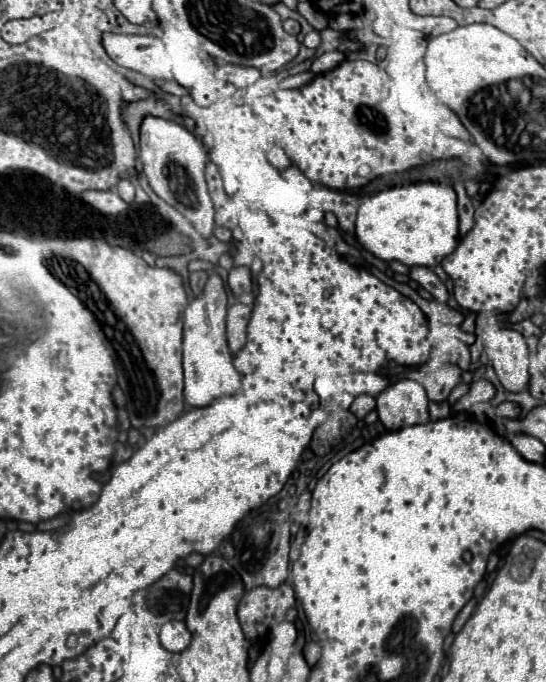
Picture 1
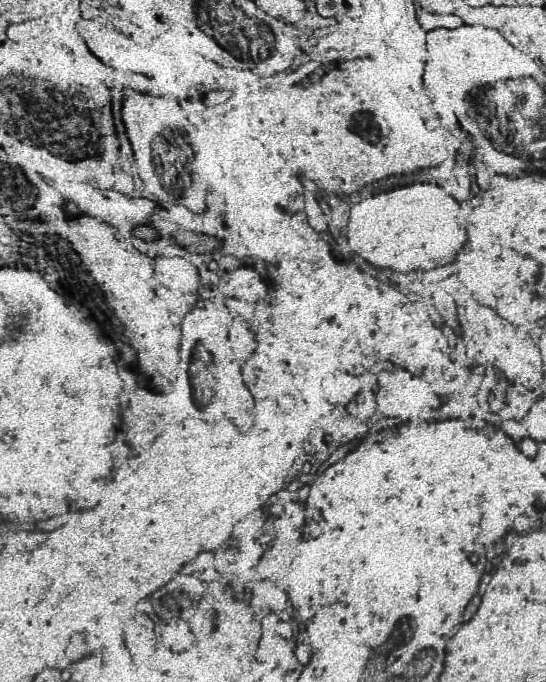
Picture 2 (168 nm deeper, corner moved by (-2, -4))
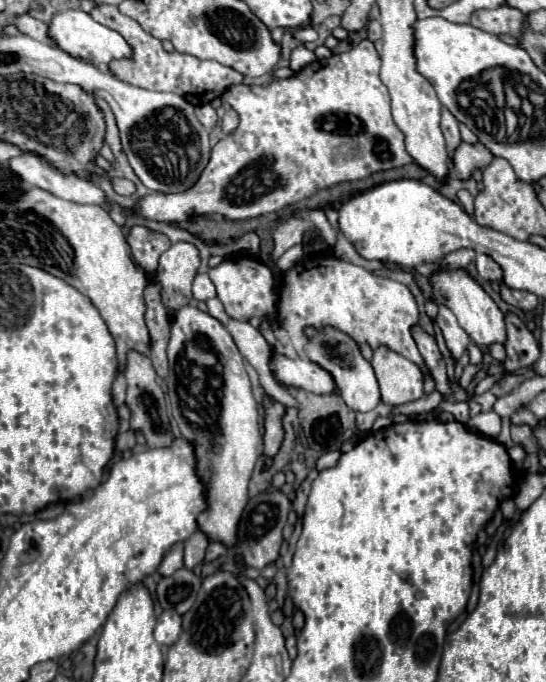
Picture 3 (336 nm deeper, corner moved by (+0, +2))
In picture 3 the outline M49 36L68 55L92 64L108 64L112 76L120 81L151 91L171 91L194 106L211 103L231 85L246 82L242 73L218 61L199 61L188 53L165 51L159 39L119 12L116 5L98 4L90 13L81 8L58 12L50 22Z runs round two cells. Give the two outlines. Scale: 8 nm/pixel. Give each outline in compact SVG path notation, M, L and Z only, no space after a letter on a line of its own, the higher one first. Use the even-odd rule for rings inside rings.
M98 4L90 11L90 15L101 25L123 35L131 45L132 59L119 59L108 64L112 76L129 85L151 91L171 91L196 106L211 103L213 99L221 97L231 85L246 82L246 77L242 73L235 71L232 67L221 65L218 61L199 61L199 58L188 53L165 51L159 39L144 31L135 19L119 12L116 5Z
M81 8L54 14L49 25L49 36L55 39L58 48L65 53L88 63L109 64L119 59L132 59L132 47L123 35L101 25Z

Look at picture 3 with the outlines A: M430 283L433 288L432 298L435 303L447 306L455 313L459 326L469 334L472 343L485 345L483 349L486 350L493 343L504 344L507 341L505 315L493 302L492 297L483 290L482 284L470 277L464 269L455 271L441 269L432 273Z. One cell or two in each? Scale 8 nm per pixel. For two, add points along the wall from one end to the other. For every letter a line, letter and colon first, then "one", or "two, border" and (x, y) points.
A: one

